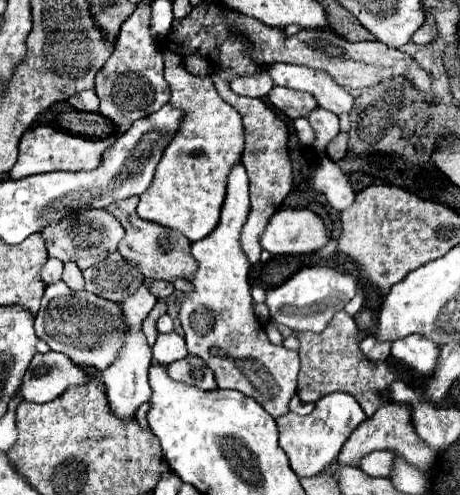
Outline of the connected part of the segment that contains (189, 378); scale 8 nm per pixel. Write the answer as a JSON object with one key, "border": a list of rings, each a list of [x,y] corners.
{"border":[[[189,355],[177,363],[171,363],[167,367],[167,373],[173,381],[179,381],[185,385],[193,385],[193,387],[199,387],[205,391],[217,389],[213,371],[199,357],[193,357],[193,355]]]}

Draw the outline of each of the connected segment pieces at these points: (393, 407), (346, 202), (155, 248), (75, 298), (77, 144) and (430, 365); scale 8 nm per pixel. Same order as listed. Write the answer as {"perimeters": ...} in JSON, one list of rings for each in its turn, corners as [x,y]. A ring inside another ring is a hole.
{"perimeters":[[[[389,401],[385,405],[381,405],[373,417],[369,417],[367,421],[363,421],[353,433],[351,437],[347,439],[347,443],[343,445],[339,457],[337,457],[337,463],[341,465],[353,465],[357,467],[361,457],[371,453],[371,451],[377,451],[377,449],[389,449],[389,451],[395,451],[397,455],[401,455],[407,463],[411,463],[413,467],[421,469],[421,471],[427,471],[433,461],[435,461],[435,453],[429,449],[429,445],[425,445],[425,441],[421,441],[415,433],[415,429],[411,429],[411,407],[409,403],[397,403],[397,401]]],[[[321,159],[319,165],[315,167],[313,189],[319,193],[325,193],[329,205],[337,211],[347,209],[355,199],[355,193],[349,185],[345,173],[337,167],[337,163],[333,163],[329,159]]],[[[127,197],[123,201],[115,201],[109,207],[105,207],[111,215],[115,215],[119,219],[119,223],[125,229],[125,237],[119,243],[119,253],[125,259],[137,263],[141,273],[151,281],[155,281],[155,279],[173,281],[175,277],[189,279],[195,273],[195,265],[197,265],[197,261],[193,261],[193,257],[189,253],[189,249],[191,249],[189,239],[169,227],[163,227],[159,223],[137,217],[137,211],[135,211],[137,203],[139,203],[139,197]]],[[[63,281],[51,283],[41,299],[41,309],[35,317],[35,331],[53,351],[65,353],[77,365],[89,365],[103,371],[121,343],[121,309],[117,303],[105,301],[87,291],[71,291]]],[[[47,125],[31,127],[21,137],[19,159],[13,165],[13,169],[9,171],[9,177],[21,179],[21,177],[27,177],[27,175],[47,173],[47,171],[93,171],[93,169],[99,167],[101,155],[107,149],[109,149],[109,137],[103,139],[103,141],[95,141],[95,139],[77,137],[77,135],[65,133],[65,131],[47,127]]],[[[405,337],[391,345],[391,355],[403,361],[417,379],[427,379],[437,363],[439,347],[433,341],[425,341],[425,337]]]]}

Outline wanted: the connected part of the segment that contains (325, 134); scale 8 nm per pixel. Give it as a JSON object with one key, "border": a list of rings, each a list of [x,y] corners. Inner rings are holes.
{"border":[[[319,107],[313,113],[309,113],[307,119],[315,131],[315,137],[317,137],[313,143],[315,151],[325,153],[327,143],[339,133],[339,117],[335,113],[327,113],[327,109]]]}

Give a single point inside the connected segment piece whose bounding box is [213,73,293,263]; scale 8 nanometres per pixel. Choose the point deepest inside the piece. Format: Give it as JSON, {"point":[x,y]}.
{"point":[268,166]}

